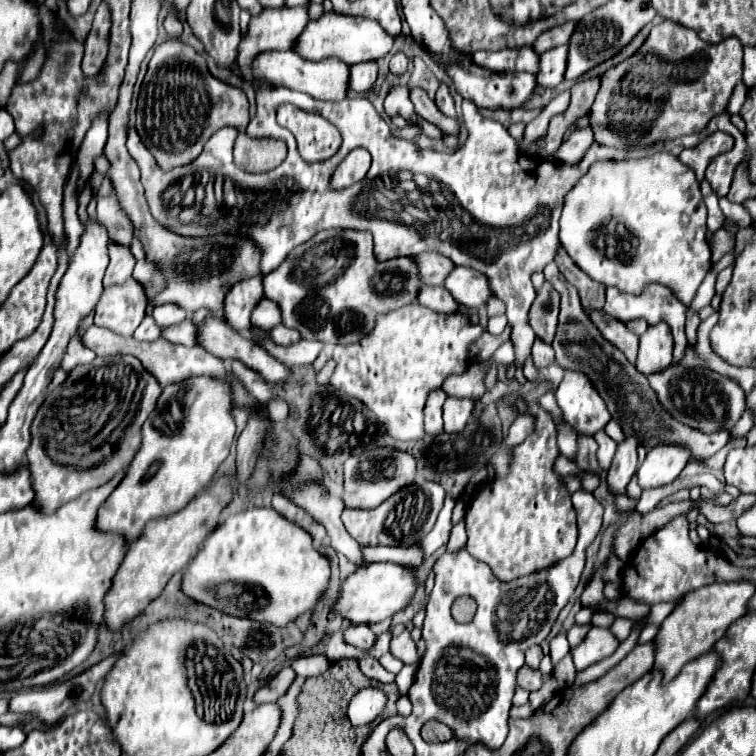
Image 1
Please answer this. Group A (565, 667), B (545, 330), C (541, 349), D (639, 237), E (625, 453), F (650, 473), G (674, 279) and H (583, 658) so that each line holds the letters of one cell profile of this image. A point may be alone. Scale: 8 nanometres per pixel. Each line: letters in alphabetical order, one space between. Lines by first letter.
A
B
C
D G
E
F
H

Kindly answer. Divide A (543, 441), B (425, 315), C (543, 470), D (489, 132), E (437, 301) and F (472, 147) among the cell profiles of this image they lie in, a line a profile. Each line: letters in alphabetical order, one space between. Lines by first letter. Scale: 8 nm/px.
A C
B
D F
E

